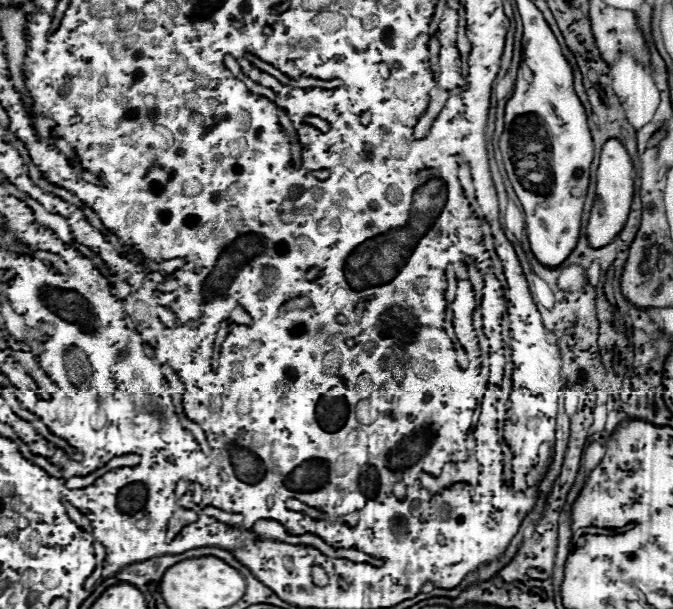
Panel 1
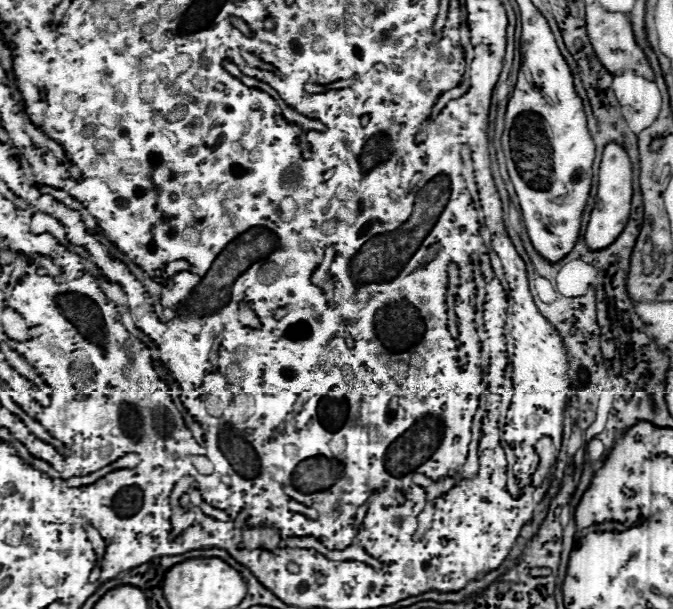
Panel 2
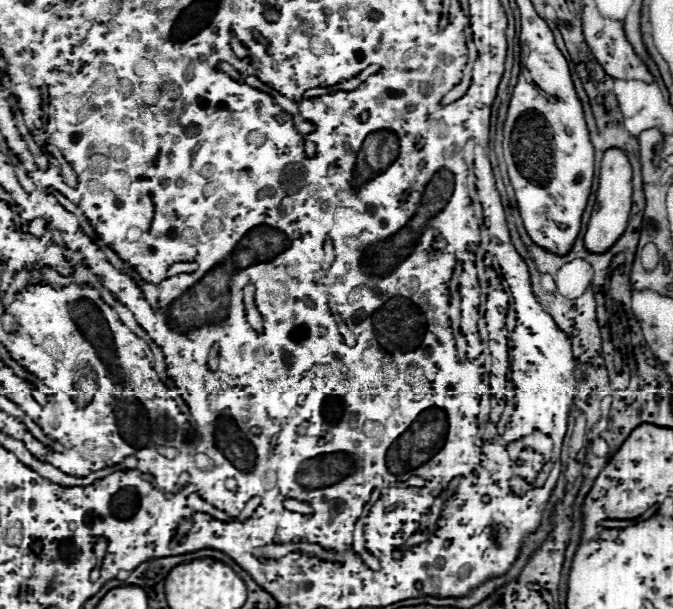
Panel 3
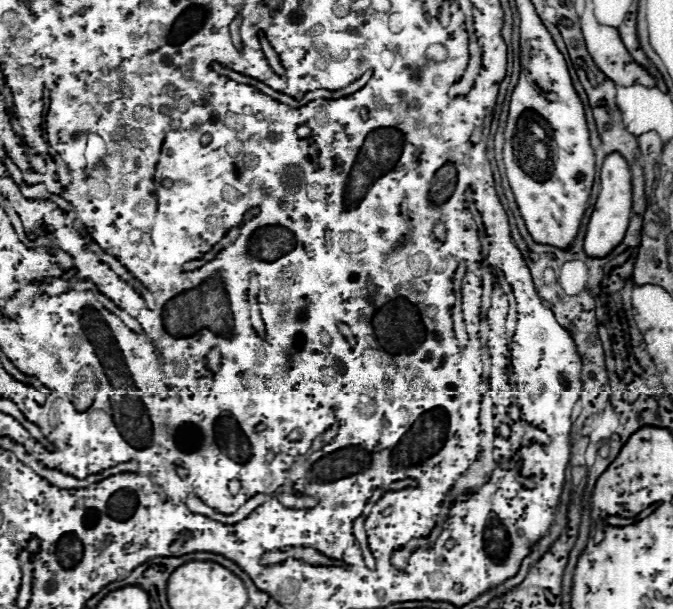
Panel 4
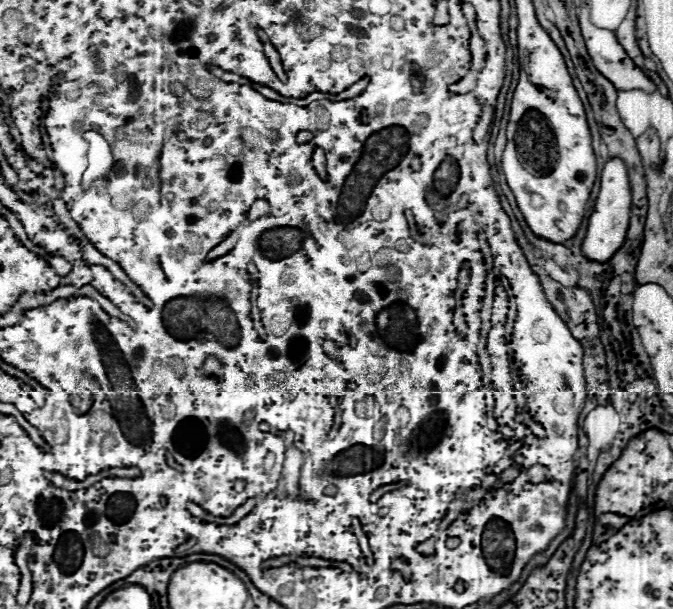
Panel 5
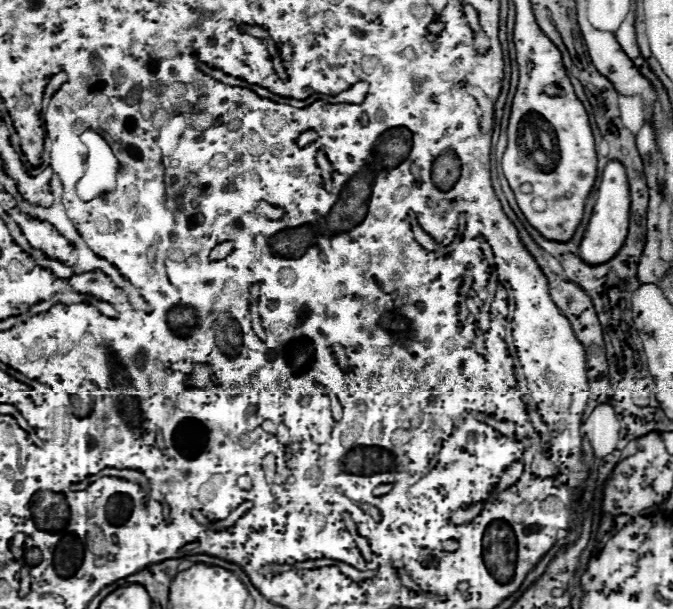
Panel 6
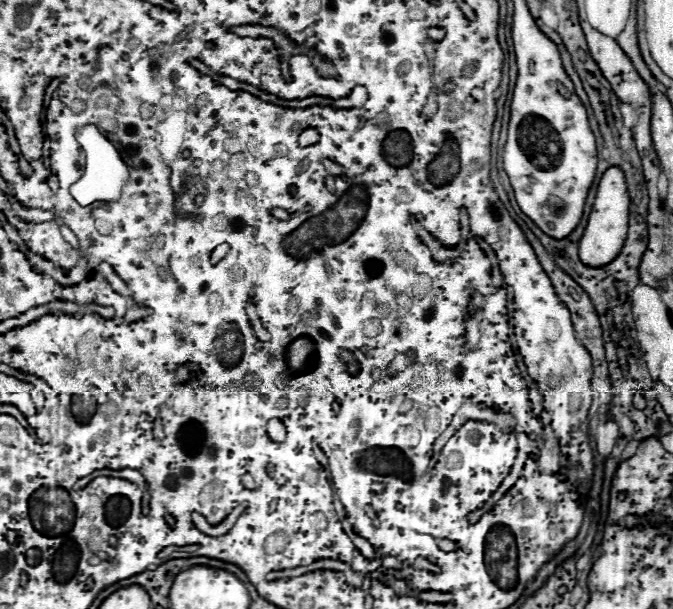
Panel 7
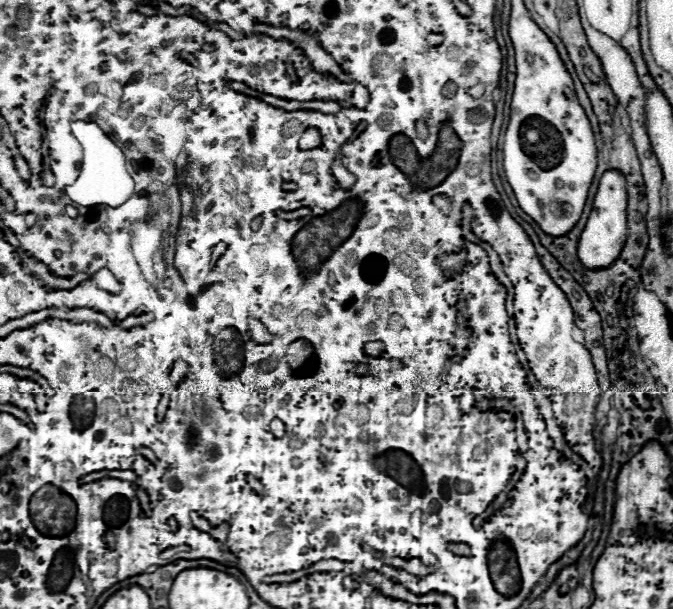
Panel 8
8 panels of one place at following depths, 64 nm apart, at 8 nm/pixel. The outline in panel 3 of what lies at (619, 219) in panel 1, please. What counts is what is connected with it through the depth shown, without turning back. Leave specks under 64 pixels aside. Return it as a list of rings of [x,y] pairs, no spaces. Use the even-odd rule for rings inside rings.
[[[618,148],[606,150],[600,166],[600,184],[596,194],[596,206],[584,234],[584,246],[588,252],[606,252],[624,234],[632,208],[632,166],[624,152]]]

